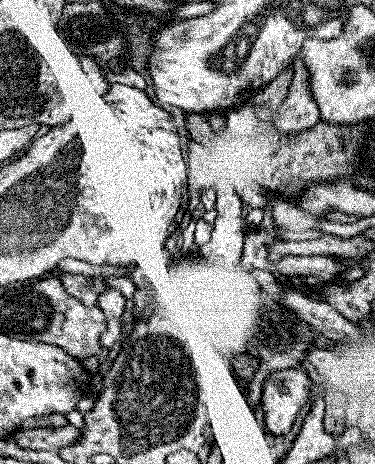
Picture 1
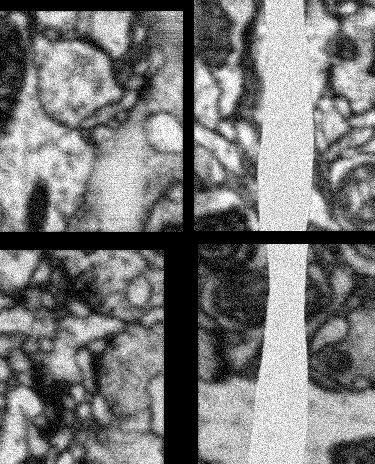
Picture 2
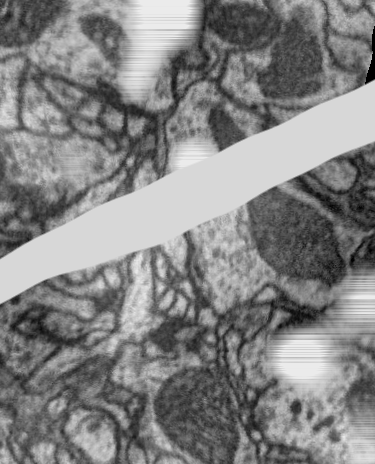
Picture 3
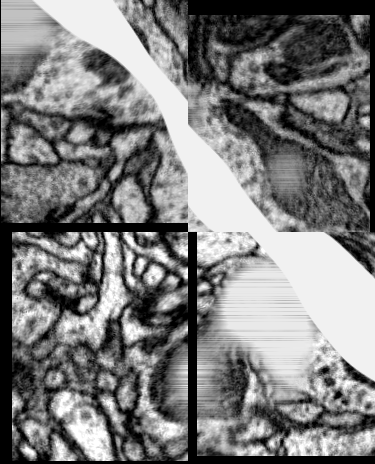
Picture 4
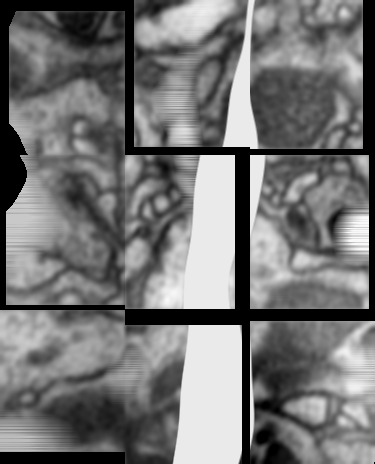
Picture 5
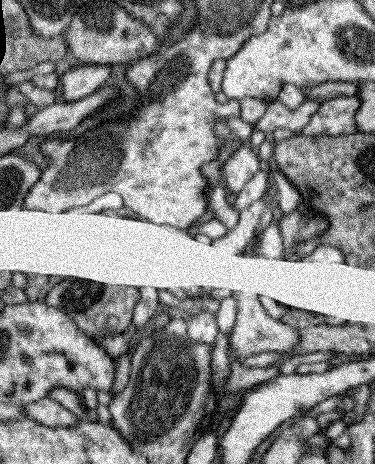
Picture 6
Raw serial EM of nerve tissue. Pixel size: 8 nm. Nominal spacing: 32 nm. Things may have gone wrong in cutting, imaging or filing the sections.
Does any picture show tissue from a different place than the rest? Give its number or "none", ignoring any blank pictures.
2

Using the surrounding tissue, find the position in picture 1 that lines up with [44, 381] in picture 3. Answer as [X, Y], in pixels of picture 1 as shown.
[331, 329]

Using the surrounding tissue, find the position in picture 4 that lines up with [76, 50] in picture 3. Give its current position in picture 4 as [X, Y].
[71, 86]

